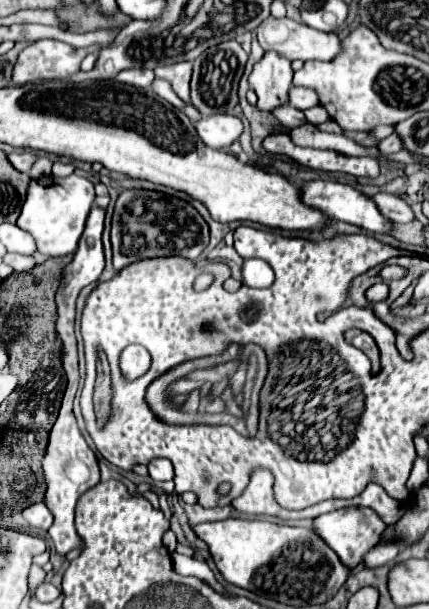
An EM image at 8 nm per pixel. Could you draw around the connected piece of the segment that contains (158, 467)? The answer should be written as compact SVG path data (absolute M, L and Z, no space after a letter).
M157 459L149 463L149 475L153 481L173 481L173 465L167 459Z

